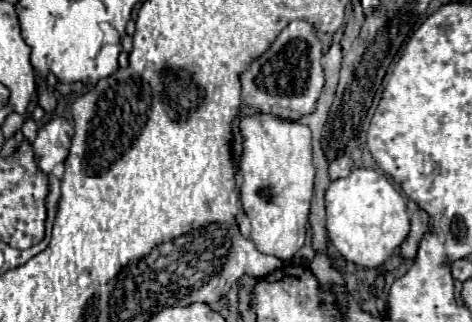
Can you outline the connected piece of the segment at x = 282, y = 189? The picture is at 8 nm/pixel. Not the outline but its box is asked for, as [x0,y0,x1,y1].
[240,113,314,261]

